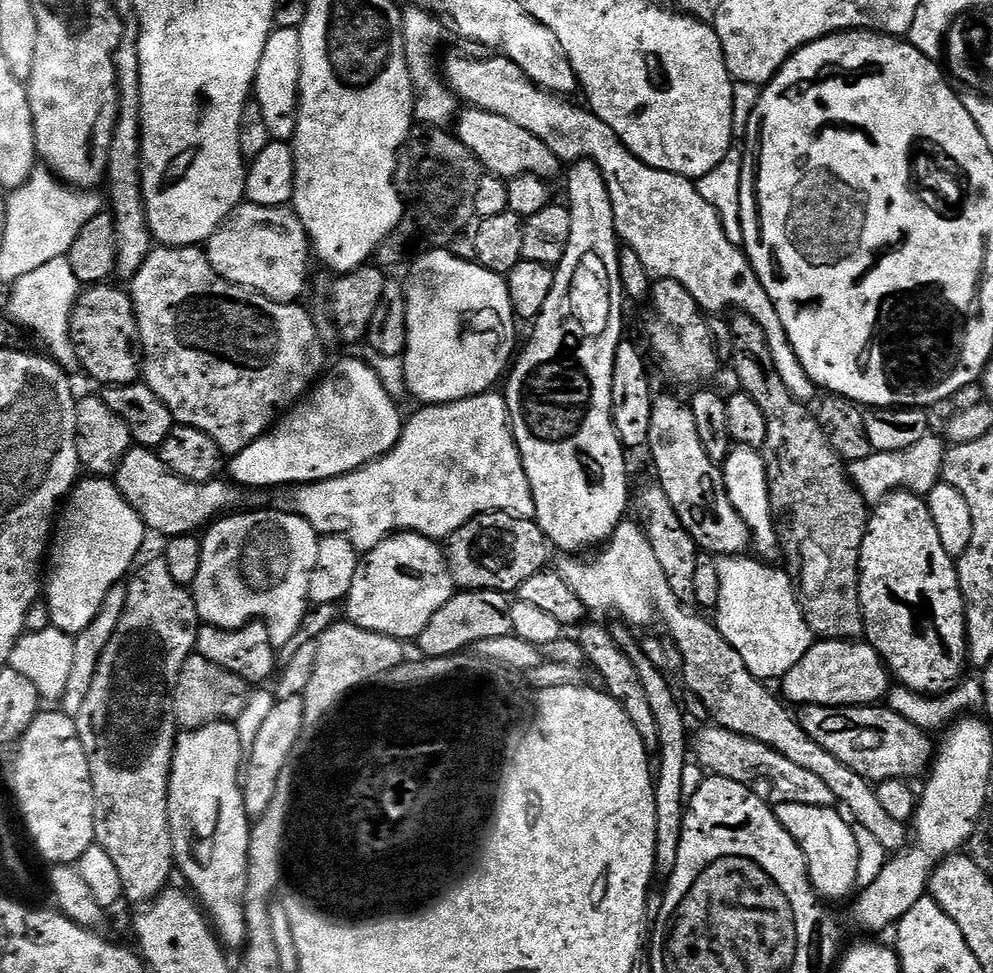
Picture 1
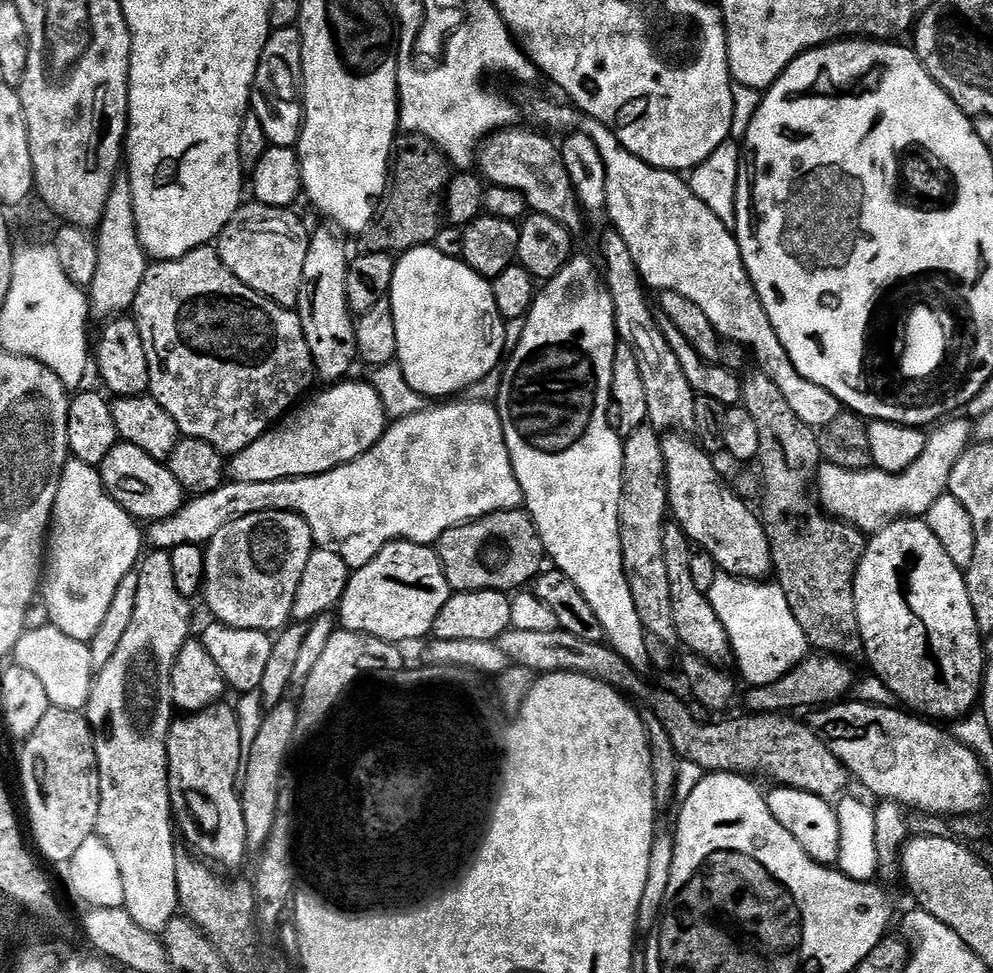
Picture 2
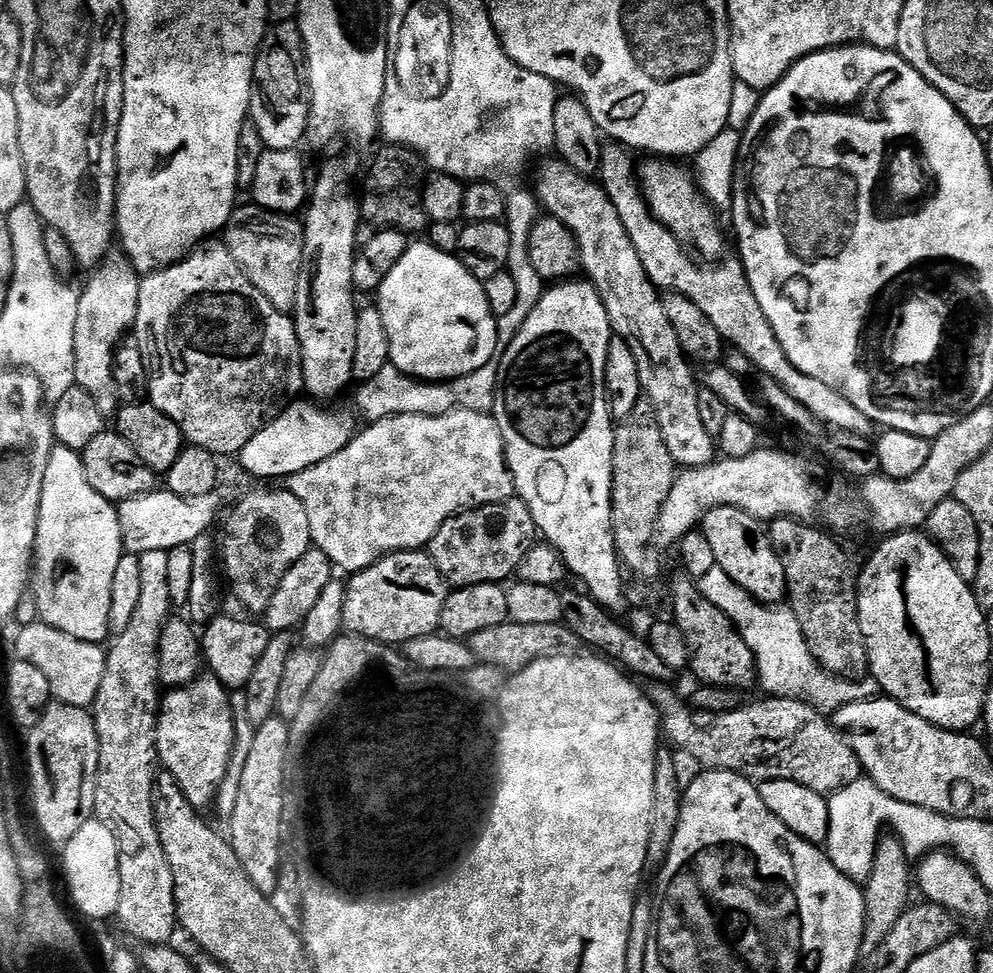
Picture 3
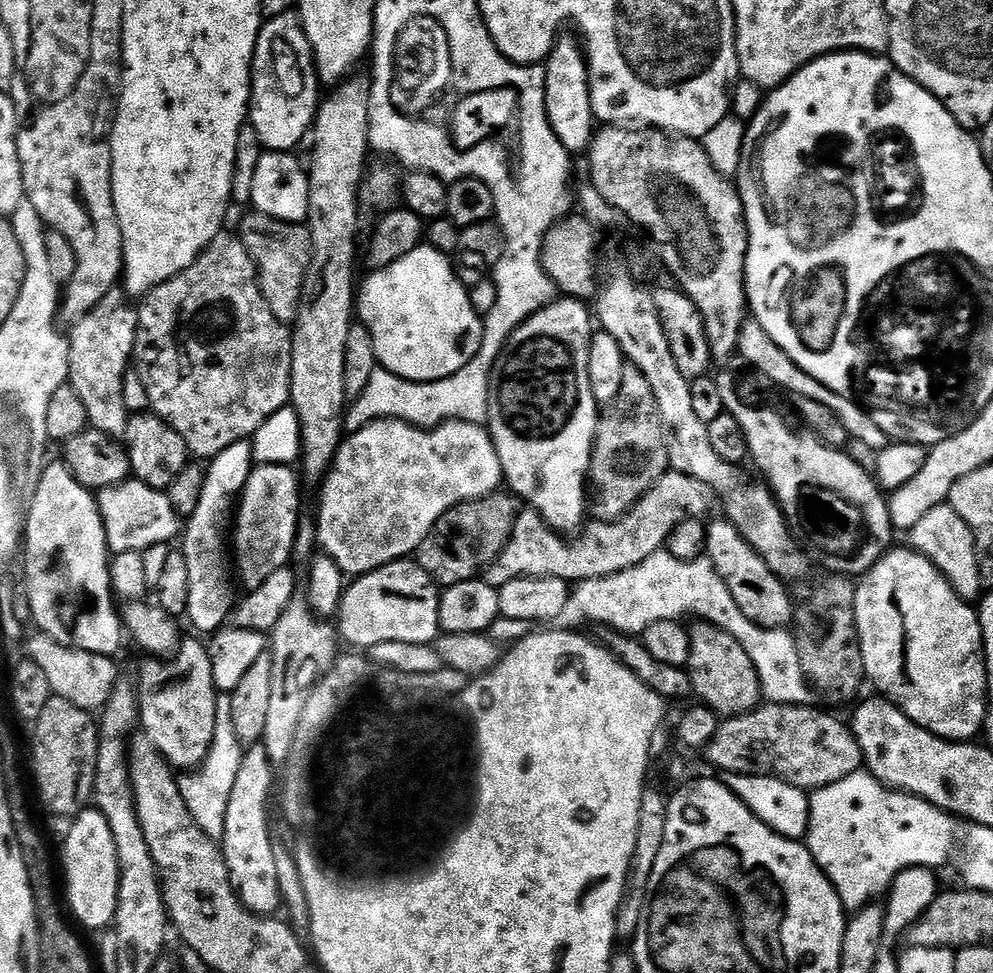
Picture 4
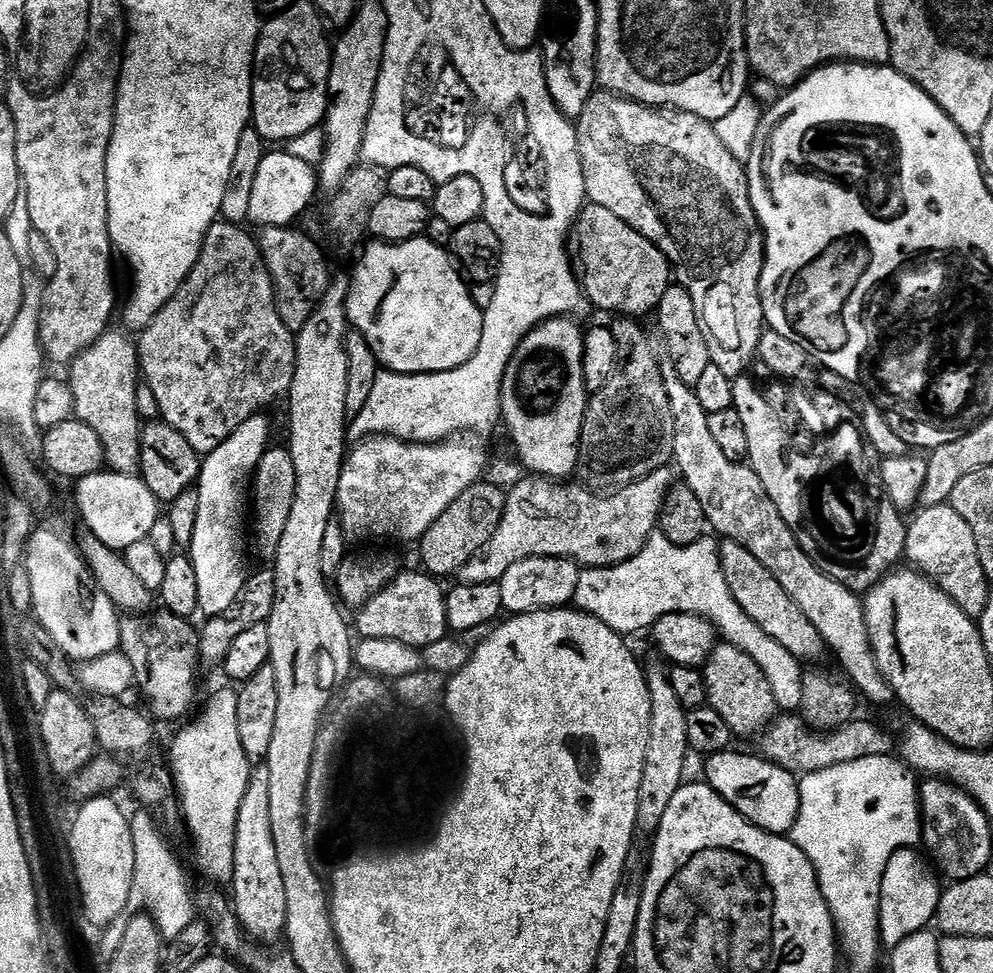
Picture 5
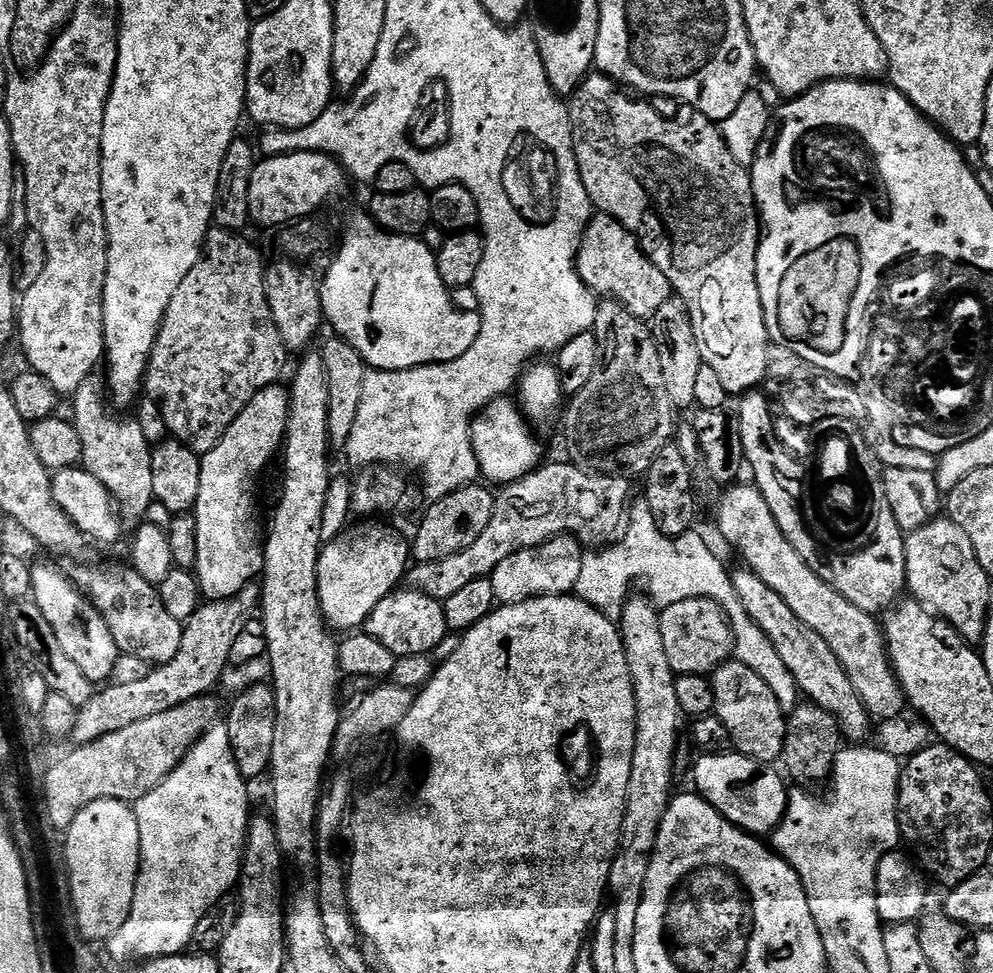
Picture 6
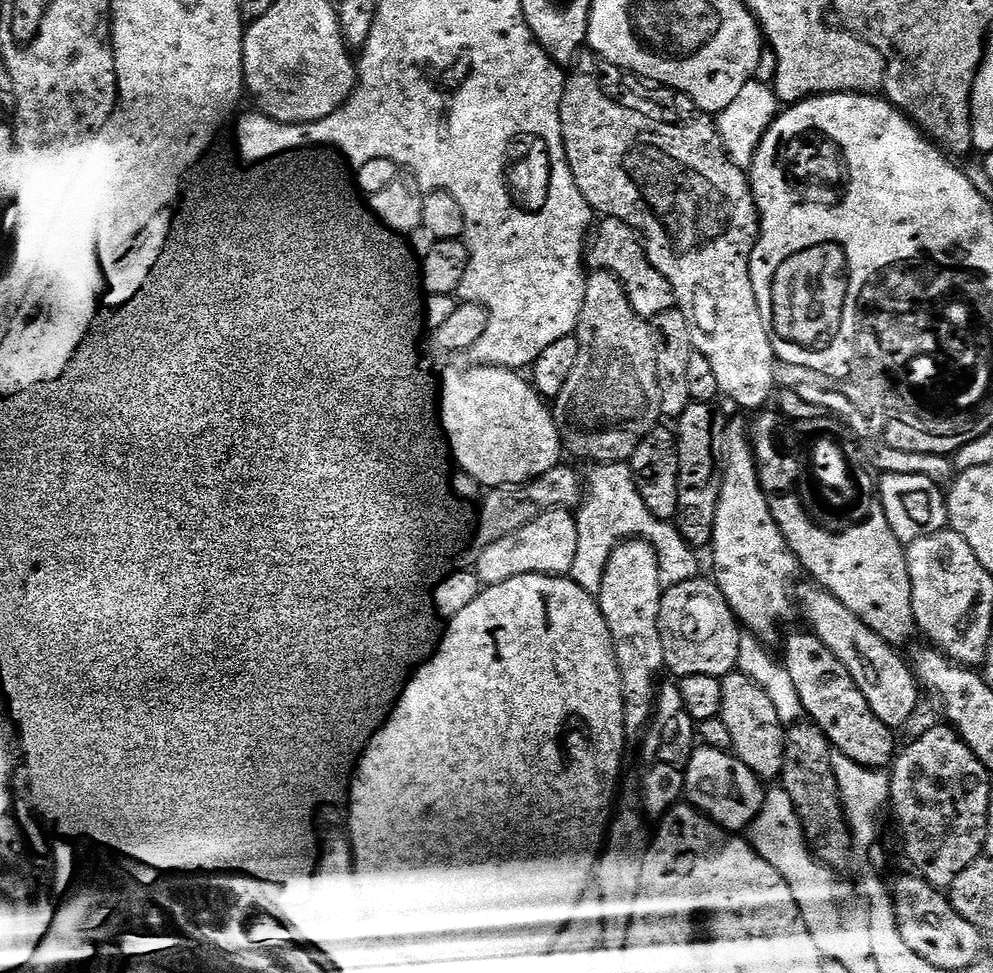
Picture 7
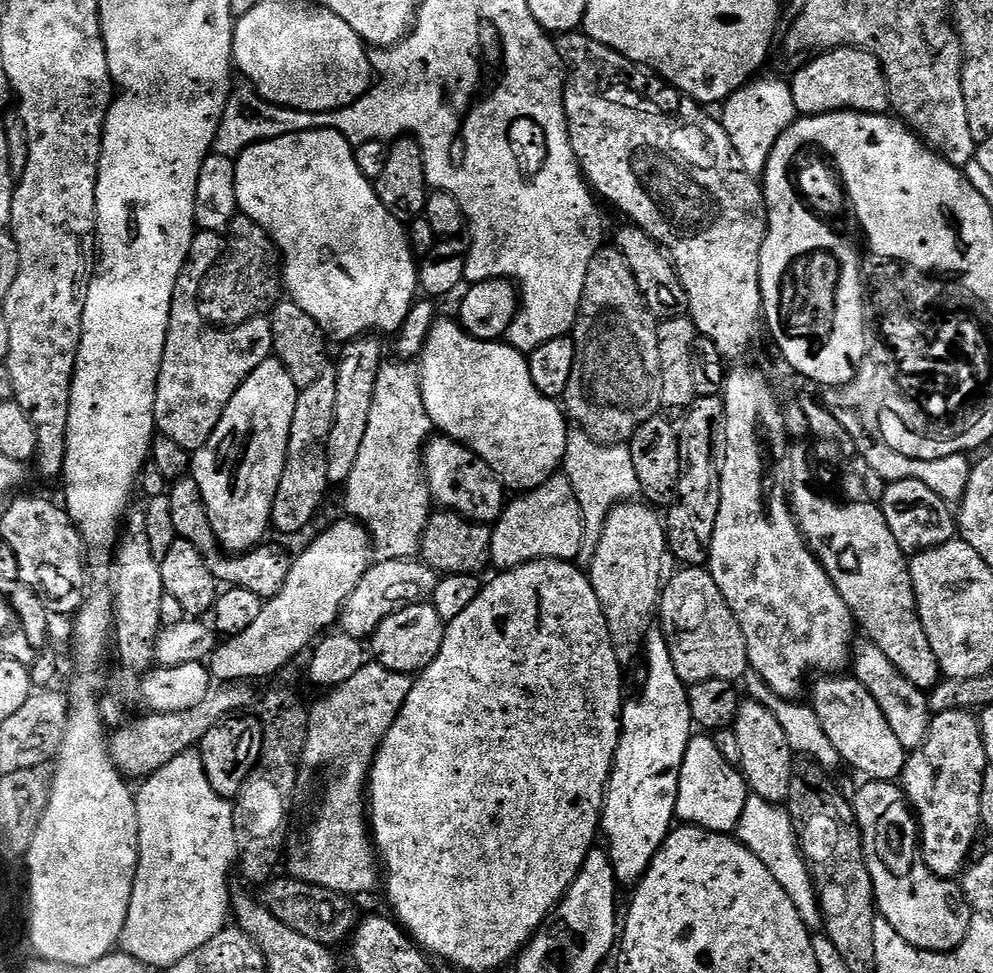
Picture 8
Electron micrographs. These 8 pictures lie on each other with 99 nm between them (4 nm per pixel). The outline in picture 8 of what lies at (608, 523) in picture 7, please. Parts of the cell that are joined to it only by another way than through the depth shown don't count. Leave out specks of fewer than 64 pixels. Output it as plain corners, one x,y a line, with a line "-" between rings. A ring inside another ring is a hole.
573,431
568,436
562,470
578,498
587,533
599,533
604,527
605,518
616,505
633,501
640,496
632,449
627,445
599,444
596,440
589,439
584,432

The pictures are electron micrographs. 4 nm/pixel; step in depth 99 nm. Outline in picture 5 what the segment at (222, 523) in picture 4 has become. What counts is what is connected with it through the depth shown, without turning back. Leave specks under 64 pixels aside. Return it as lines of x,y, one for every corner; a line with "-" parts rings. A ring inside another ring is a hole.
257,414
222,446
203,457
200,478
195,485
198,494
198,522
194,522
194,538
190,563
198,582
198,609
205,617
222,616
238,598
246,579
244,572
244,540
246,544
246,505
250,500
250,485
256,467
270,447
267,415

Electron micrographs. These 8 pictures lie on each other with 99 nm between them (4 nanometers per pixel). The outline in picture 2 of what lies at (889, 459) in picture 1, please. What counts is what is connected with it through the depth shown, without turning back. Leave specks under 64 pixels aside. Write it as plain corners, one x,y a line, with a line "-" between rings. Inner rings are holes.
952,419
937,423
928,432
926,450
918,454
913,464
899,472
886,472
875,466
850,469
821,463
814,488
824,511
845,524
853,524
865,534
881,532
885,526
901,518
923,517
934,506
934,502
948,492
950,470
954,470
954,462
962,458
974,440
974,428
967,419

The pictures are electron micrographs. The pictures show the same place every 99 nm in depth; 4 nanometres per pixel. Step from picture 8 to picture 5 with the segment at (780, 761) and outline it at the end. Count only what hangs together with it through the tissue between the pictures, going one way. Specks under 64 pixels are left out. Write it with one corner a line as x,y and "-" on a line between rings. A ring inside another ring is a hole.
717,643
716,649
708,656
702,666
704,682
708,692
707,707
718,710
726,726
730,726
733,737
759,737
760,733
776,719
778,709
774,692
770,690
770,682
766,682
766,674
758,670
758,662
750,658
733,644

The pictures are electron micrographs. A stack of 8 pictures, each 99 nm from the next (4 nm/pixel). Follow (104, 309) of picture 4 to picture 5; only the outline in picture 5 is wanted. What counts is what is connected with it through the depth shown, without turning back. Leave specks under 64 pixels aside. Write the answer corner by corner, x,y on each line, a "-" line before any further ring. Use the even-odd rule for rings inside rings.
109,330
90,345
81,356
71,361
72,373
66,376
72,391
72,410
75,419
81,420
98,438
104,447
105,465
113,472
121,472
127,476
137,475
140,471
140,434
142,421
138,414
135,392
138,389
138,377
141,375
140,358
137,345
128,336

